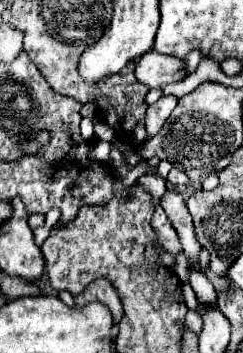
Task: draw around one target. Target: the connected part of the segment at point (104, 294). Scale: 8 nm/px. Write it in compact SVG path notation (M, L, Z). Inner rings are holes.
M99 278L99 280L91 282L79 296L75 296L75 306L81 308L81 306L85 306L87 302L93 302L93 300L107 304L111 314L113 314L115 324L119 324L119 320L123 318L123 308L121 308L117 290L111 286L111 282L107 282L105 278Z

